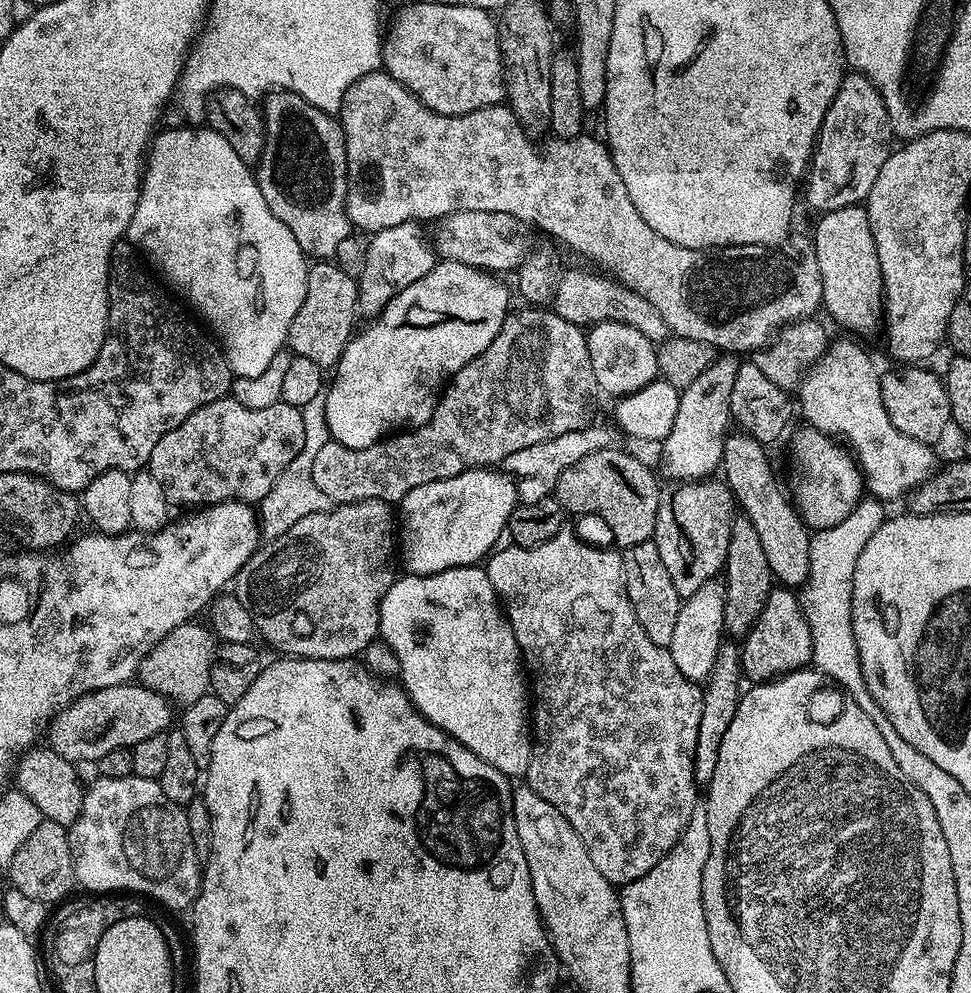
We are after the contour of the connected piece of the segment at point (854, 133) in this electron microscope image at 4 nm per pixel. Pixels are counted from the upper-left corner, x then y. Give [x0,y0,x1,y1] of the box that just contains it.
[802,71,893,214]

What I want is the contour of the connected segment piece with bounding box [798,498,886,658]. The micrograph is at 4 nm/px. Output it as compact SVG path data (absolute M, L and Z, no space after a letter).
M875 498L860 501L842 522L836 526L813 531L810 536L810 574L798 592L804 617L810 626L813 657L849 656L855 657L856 643L852 626L852 583L854 566L858 566L858 554L866 542L874 538L874 530L884 525L885 505Z

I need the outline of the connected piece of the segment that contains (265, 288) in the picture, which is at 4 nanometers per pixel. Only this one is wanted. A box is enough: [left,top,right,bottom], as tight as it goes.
[126,126,310,378]

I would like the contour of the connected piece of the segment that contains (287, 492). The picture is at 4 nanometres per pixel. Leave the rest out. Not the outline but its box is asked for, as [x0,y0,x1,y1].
[258,392,332,540]

